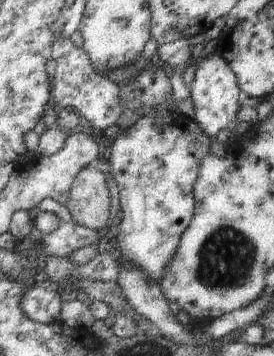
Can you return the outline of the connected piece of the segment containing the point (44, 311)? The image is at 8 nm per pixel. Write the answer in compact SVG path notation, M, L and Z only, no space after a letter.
M46 281L32 284L21 304L33 320L55 324L63 319L62 292Z

